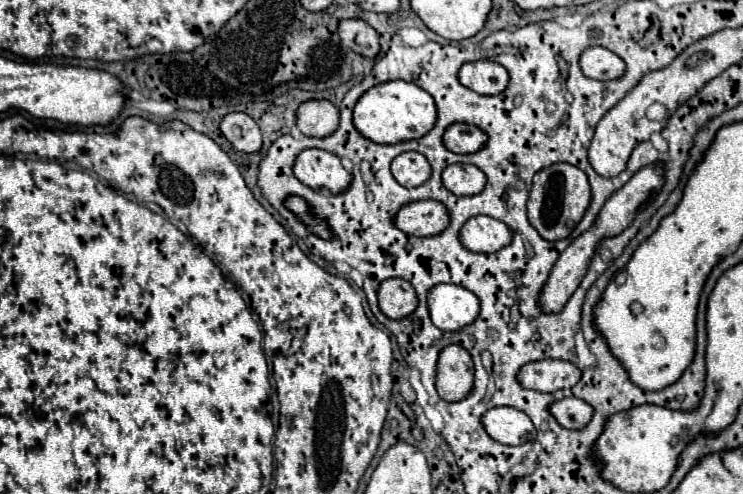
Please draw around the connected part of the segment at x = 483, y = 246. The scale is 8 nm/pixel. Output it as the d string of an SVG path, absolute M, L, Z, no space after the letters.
M476 215L460 229L460 243L474 253L494 253L512 241L512 231L498 219Z

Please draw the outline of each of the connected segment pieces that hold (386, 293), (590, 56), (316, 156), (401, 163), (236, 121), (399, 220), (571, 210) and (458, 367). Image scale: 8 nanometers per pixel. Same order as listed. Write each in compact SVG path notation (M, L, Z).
M386 279L378 287L378 305L388 319L404 319L416 309L418 299L408 281Z
M588 47L580 55L580 69L590 79L608 81L622 77L624 61L604 47Z
M304 149L294 161L294 175L312 189L328 189L340 193L350 183L350 173L342 167L334 153L324 149Z
M404 151L392 161L392 175L404 187L418 187L430 177L430 163L422 153Z
M246 113L224 115L224 119L220 123L220 131L238 151L254 153L254 151L260 151L260 147L262 147L260 129L258 129L256 121Z
M412 201L396 213L394 225L406 235L438 235L448 227L448 211L438 201Z
M554 163L534 175L534 185L528 199L528 221L544 237L544 241L560 241L568 237L590 205L590 185L582 169L570 163Z
M446 345L436 363L436 391L444 401L460 401L472 389L474 365L460 345Z

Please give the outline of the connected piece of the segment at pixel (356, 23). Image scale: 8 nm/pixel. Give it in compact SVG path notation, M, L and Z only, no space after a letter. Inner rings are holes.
M344 19L338 23L338 35L342 43L358 55L376 57L380 51L378 33L362 19Z

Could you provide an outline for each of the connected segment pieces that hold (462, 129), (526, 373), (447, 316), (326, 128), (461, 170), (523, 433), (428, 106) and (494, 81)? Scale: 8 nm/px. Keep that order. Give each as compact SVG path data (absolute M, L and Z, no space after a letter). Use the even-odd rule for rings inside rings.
M454 123L444 131L442 141L452 153L474 153L486 143L486 133L474 125Z
M542 359L526 363L518 373L518 381L520 385L524 385L524 389L554 393L556 389L576 385L580 375L580 369L568 361Z
M452 283L434 285L428 291L428 311L432 323L442 331L458 331L478 317L478 297Z
M310 99L300 103L296 111L296 127L308 137L326 137L338 127L340 113L326 99Z
M448 165L442 171L442 183L454 195L476 195L486 185L486 175L476 165Z
M496 407L488 409L480 419L486 433L504 445L520 445L536 437L536 429L530 417L514 407Z
M386 81L370 87L354 105L354 127L374 143L400 143L426 135L436 123L434 99L408 81Z
M470 61L464 63L458 75L460 83L480 95L498 95L508 85L508 71L492 61Z

